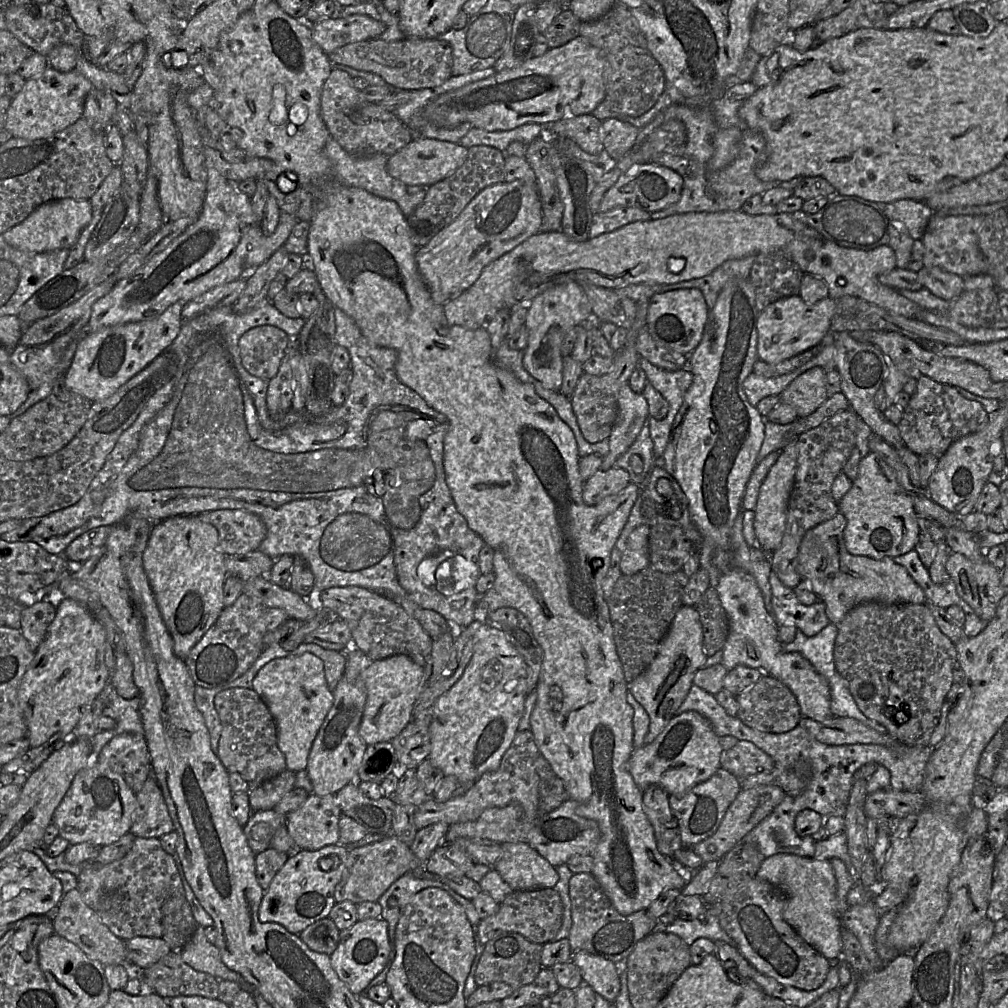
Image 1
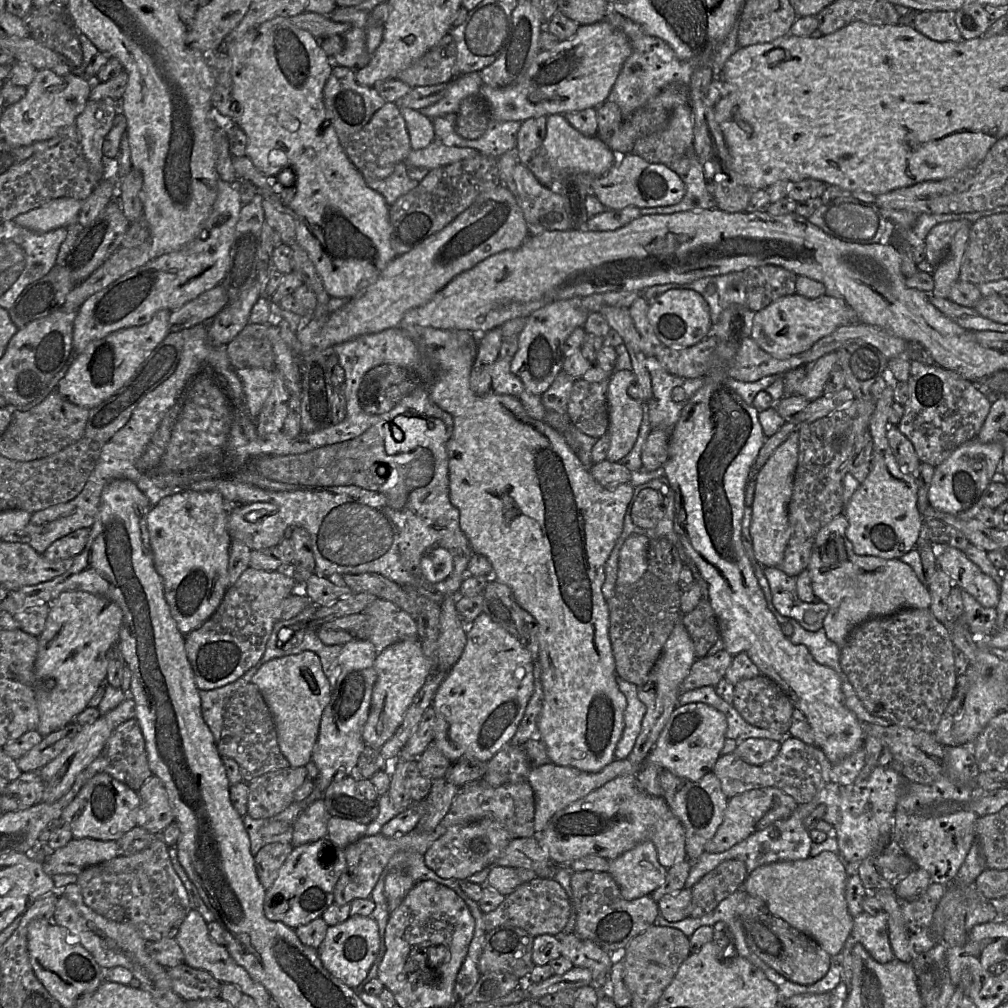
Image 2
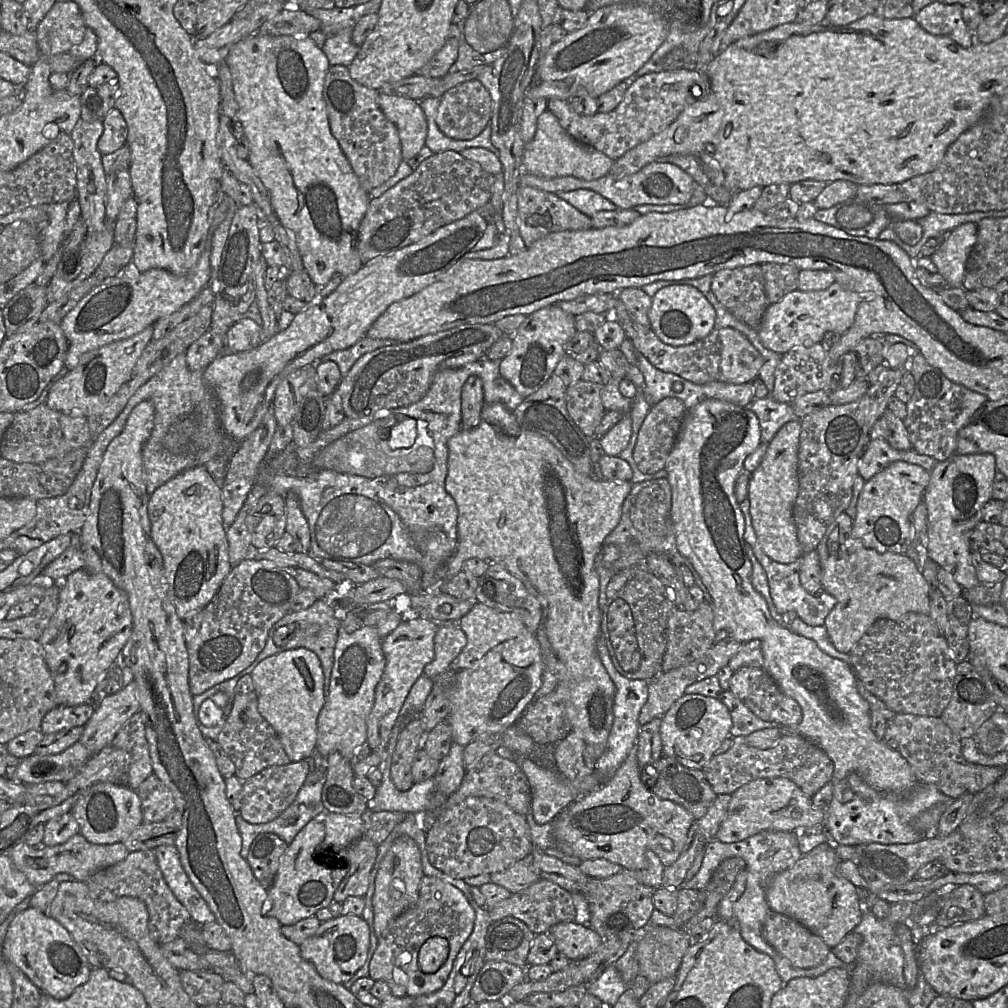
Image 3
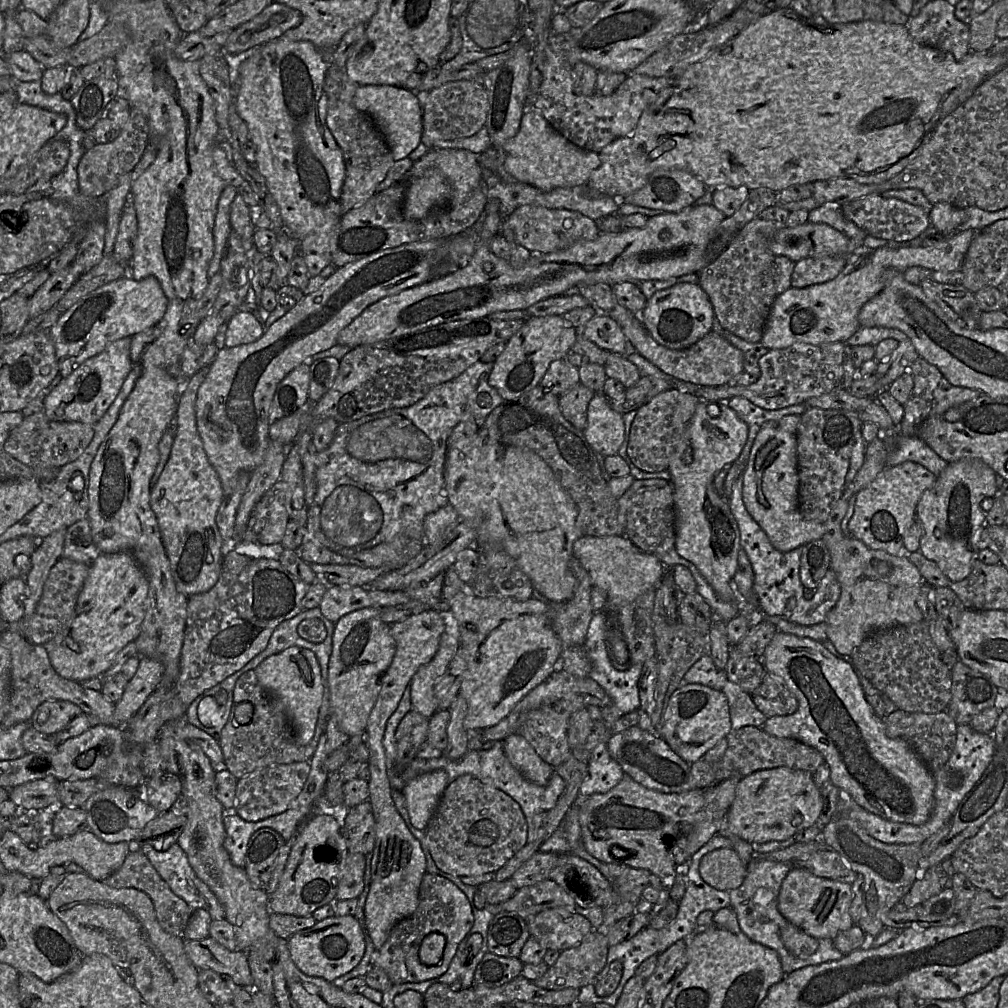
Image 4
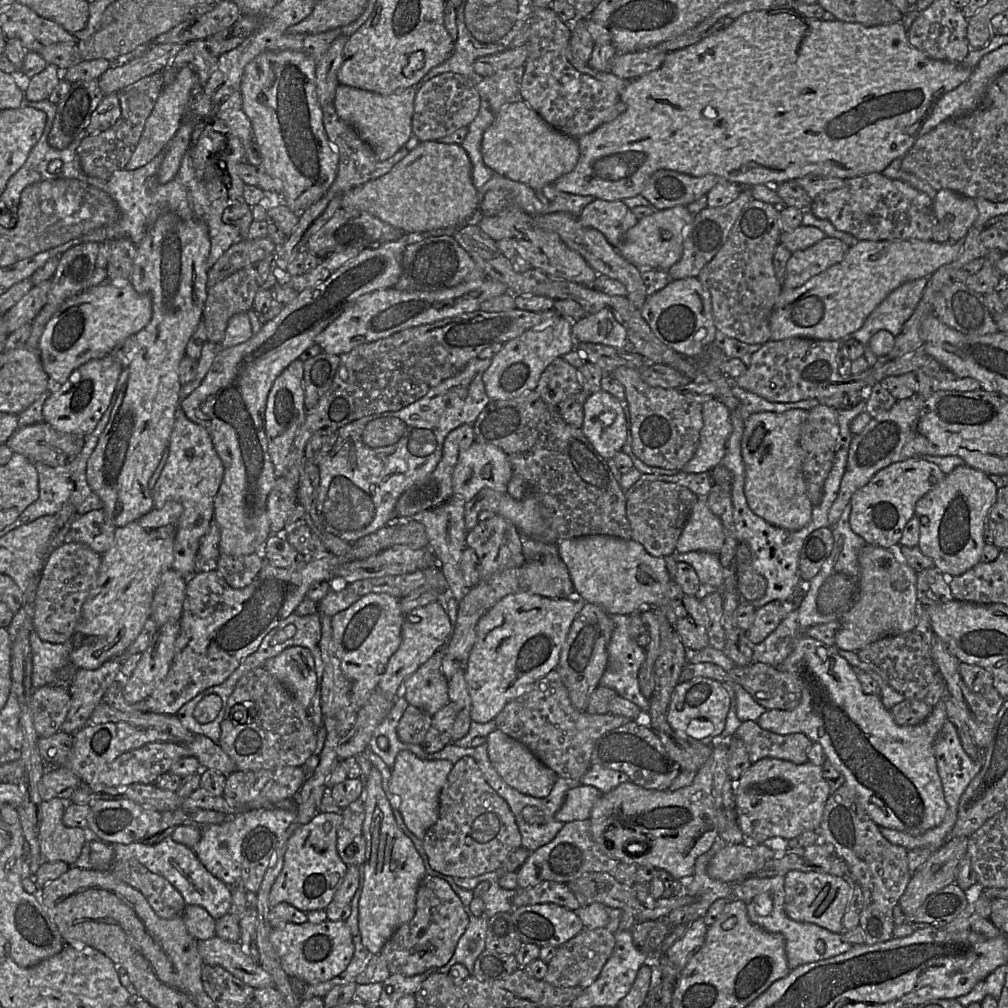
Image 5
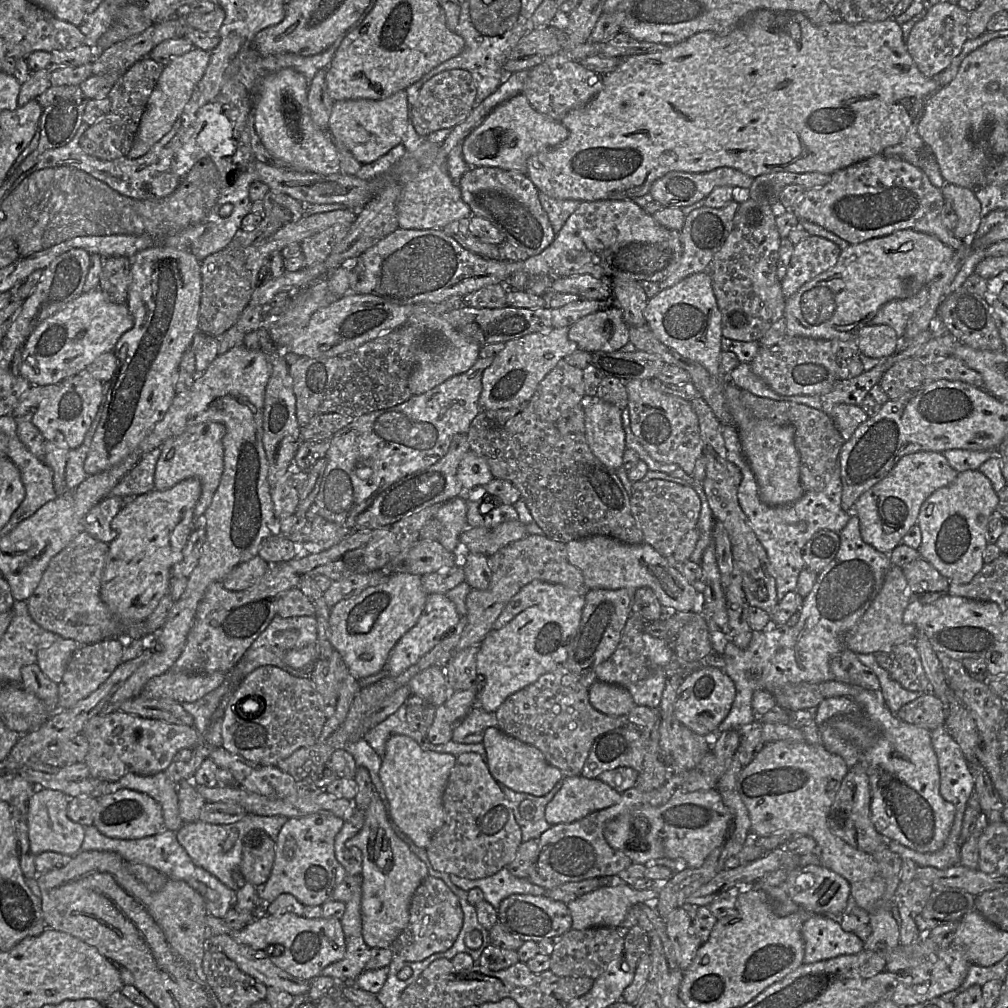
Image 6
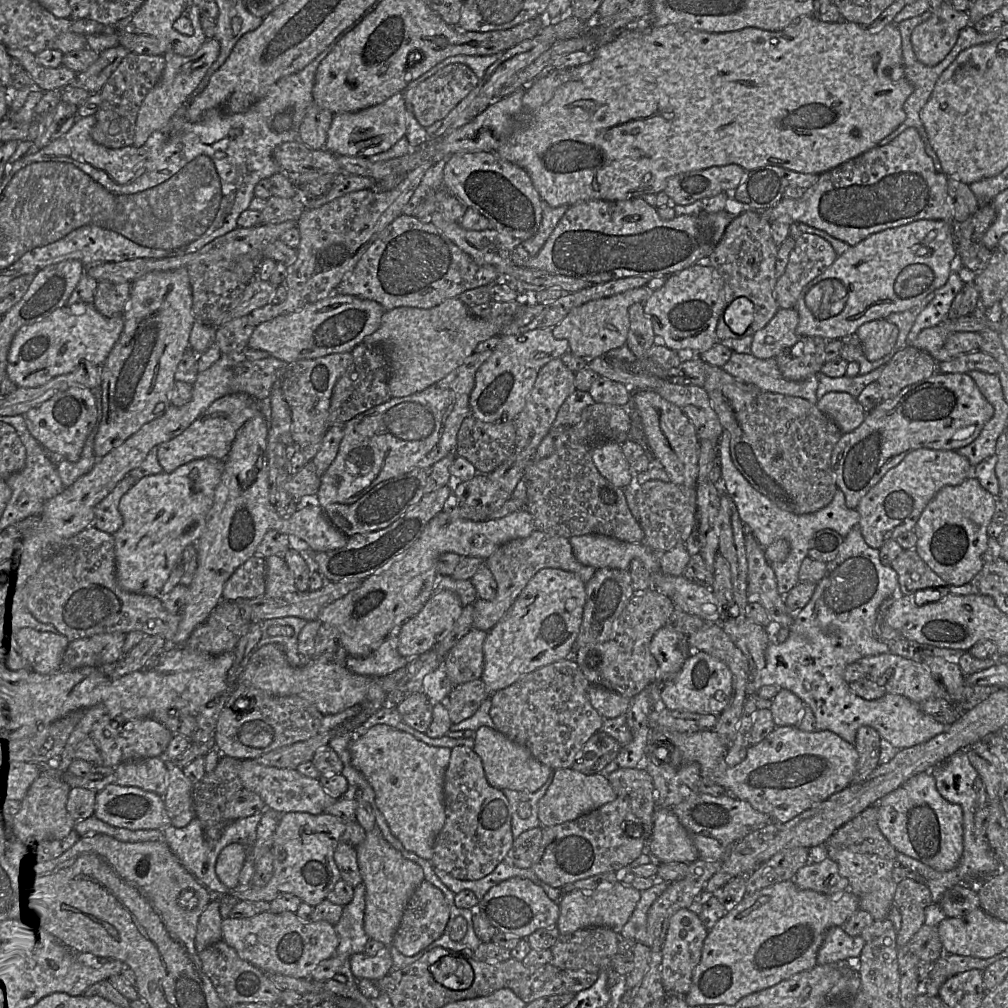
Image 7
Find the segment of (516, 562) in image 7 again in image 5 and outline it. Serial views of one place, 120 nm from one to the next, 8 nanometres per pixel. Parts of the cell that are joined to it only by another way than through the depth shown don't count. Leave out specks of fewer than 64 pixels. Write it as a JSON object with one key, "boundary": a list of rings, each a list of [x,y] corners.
{"boundary":[[[543,556],[541,559],[525,561],[521,566],[505,569],[482,579],[458,602],[456,626],[445,647],[442,673],[447,681],[459,670],[466,670],[470,651],[476,641],[476,626],[479,619],[506,595],[527,592],[548,598],[567,598],[575,592],[568,568],[560,556]]]}

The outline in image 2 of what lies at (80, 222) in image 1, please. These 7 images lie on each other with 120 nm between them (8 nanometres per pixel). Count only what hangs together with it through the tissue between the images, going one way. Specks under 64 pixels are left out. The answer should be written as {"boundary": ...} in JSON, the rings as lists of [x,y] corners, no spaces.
{"boundary":[[[62,197],[16,216],[13,221],[26,229],[43,233],[77,222],[82,200]]]}

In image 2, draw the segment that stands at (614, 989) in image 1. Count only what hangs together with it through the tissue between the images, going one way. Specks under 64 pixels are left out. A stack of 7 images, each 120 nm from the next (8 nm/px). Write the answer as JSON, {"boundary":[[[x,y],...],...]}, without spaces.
{"boundary":[[[574,932],[558,936],[562,956],[574,966],[589,969],[597,989],[606,986],[613,966],[611,954],[590,940],[580,939]]]}

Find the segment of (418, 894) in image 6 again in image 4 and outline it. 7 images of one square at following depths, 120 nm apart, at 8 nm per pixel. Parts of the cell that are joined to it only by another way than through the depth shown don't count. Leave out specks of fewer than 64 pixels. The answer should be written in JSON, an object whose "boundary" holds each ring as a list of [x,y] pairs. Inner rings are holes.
{"boundary":[[[425,873],[419,887],[416,910],[393,926],[382,947],[372,953],[370,967],[384,970],[392,984],[417,983],[438,978],[449,968],[460,942],[471,930],[473,922],[472,907],[466,895],[449,880]],[[431,933],[444,935],[446,945],[441,961],[437,965],[427,966],[419,959],[419,948],[423,939]]]}

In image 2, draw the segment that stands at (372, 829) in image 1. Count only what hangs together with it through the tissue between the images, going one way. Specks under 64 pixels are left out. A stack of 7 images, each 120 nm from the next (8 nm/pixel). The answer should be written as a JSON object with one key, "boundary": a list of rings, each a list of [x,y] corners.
{"boundary":[[[337,773],[324,792],[325,805],[332,817],[369,825],[379,814],[378,802],[360,793],[357,780],[357,775]]]}

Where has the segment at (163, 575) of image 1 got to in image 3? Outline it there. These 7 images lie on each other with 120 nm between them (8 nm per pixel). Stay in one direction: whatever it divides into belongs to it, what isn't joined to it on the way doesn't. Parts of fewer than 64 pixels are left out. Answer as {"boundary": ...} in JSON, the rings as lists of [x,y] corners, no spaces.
{"boundary":[[[204,465],[179,473],[158,487],[149,498],[152,538],[163,558],[170,598],[182,620],[214,598],[233,567],[222,512],[222,485]]]}

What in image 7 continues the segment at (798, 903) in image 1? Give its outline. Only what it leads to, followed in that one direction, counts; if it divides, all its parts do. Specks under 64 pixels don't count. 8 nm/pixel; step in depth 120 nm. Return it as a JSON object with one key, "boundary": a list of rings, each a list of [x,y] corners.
{"boundary":[[[829,856],[819,862],[808,861],[797,871],[792,880],[801,889],[827,895],[849,890],[848,880],[839,874],[838,864]]]}

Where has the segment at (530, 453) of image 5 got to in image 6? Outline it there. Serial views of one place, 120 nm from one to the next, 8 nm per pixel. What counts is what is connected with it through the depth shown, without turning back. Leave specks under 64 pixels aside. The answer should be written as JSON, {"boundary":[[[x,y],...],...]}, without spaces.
{"boundary":[[[524,403],[511,408],[496,410],[480,409],[478,414],[471,421],[466,435],[470,450],[485,458],[489,464],[493,478],[508,480],[517,487],[520,492],[520,497],[526,503],[534,522],[546,537],[563,543],[591,535],[608,536],[626,544],[641,544],[644,542],[643,533],[631,513],[629,494],[625,490],[619,477],[616,475],[615,470],[606,467],[593,455],[584,433],[574,432],[561,434],[554,423],[541,421],[537,415],[530,410],[529,403]]]}

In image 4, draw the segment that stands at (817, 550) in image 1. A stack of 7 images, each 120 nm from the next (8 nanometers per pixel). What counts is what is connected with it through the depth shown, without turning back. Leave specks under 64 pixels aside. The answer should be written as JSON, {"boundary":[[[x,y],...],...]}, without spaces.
{"boundary":[[[881,433],[866,444],[864,462],[853,481],[847,485],[839,501],[824,522],[822,541],[830,554],[832,569],[840,584],[841,594],[835,606],[825,618],[826,634],[836,651],[843,655],[852,652],[873,632],[898,625],[909,625],[923,621],[917,605],[923,585],[918,569],[910,562],[908,555],[891,555],[883,550],[874,550],[853,537],[846,537],[841,522],[846,514],[852,496],[866,488],[884,469],[890,452],[887,440],[890,433]]]}

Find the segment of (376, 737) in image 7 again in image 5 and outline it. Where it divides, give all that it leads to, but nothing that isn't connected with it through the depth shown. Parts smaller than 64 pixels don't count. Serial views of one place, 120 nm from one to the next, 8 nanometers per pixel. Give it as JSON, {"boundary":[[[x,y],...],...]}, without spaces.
{"boundary":[[[401,750],[395,759],[389,789],[399,797],[399,812],[405,826],[421,841],[438,819],[440,793],[452,768],[453,764],[449,760],[420,759],[409,750]]]}

